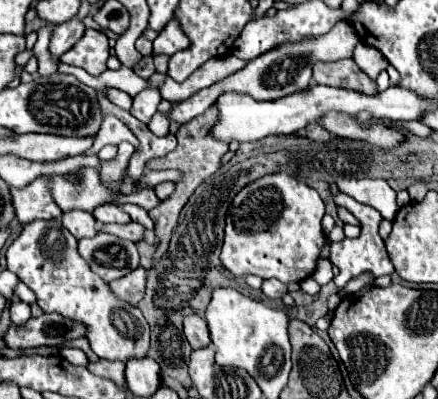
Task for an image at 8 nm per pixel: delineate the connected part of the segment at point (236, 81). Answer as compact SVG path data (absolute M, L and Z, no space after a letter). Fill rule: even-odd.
M341 23L335 25L329 33L321 35L321 37L305 37L301 41L291 41L291 43L283 43L281 47L275 47L271 51L261 53L257 59L247 61L247 65L231 75L227 75L225 79L197 91L195 95L191 95L185 101L179 101L177 105L173 105L171 111L161 113L157 111L151 121L149 121L149 129L159 135L165 137L169 133L169 125L171 123L185 123L201 113L205 113L221 93L243 93L243 95L251 95L257 101L273 101L273 99L281 99L285 95L297 93L301 89L305 89L311 83L311 67L317 61L337 61L337 59L345 59L345 57L353 57L353 47L357 43L359 35L357 31L353 31L351 25Z

